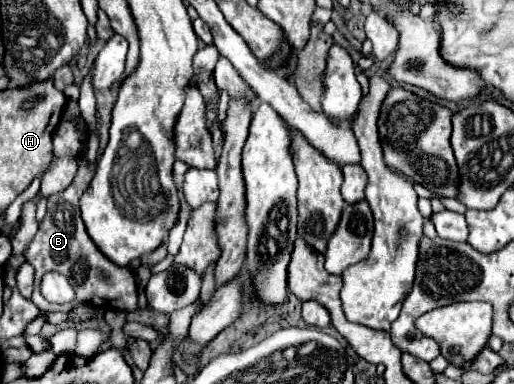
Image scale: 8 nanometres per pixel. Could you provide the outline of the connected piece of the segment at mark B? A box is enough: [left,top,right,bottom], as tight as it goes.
[24,162,138,312]

